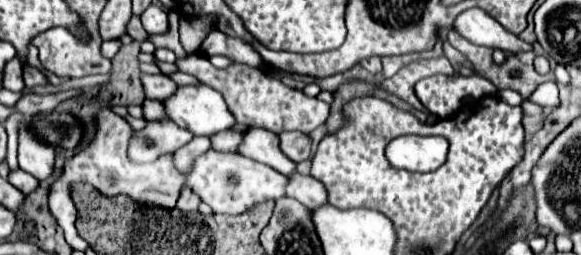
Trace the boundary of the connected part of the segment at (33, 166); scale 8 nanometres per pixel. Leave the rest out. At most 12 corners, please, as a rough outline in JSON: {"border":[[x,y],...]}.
{"border":[[19,129],[19,169],[43,181],[53,175],[53,147]]}

